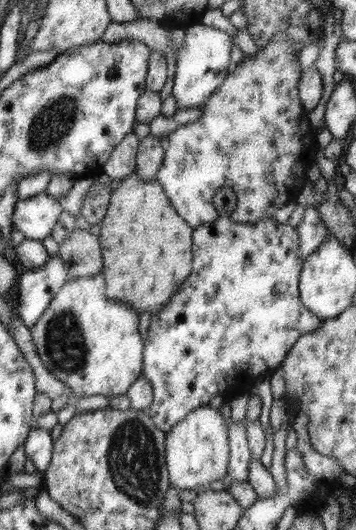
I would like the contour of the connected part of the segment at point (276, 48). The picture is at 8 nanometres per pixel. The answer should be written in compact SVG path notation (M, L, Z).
M277 33L277 37L266 47L259 47L256 56L249 58L245 55L244 60L238 64L234 74L226 76L226 80L222 81L222 87L218 88L218 91L210 96L206 105L200 109L202 116L198 121L178 126L174 132L167 135L165 140L168 142L169 147L164 153L162 167L158 170L155 178L162 184L162 187L164 187L166 197L170 200L170 203L173 204L173 207L177 209L178 215L191 227L196 229L217 222L220 213L218 213L218 209L214 208L212 198L214 197L214 191L220 189L220 187L232 187L232 191L236 193L236 209L230 213L230 220L235 223L258 223L258 221L262 221L263 219L271 218L272 213L278 211L278 209L282 209L281 207L290 203L296 203L302 188L305 183L309 181L306 176L306 169L308 169L312 163L316 163L316 149L320 151L320 146L318 145L318 141L316 141L316 129L312 131L312 127L310 127L310 123L308 123L308 119L306 119L306 113L304 113L304 109L302 109L302 103L300 99L298 99L298 83L300 83L302 72L303 70L300 67L298 55L295 55L293 47L289 44L289 37L283 33Z

